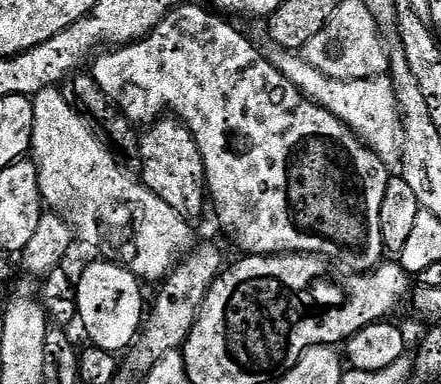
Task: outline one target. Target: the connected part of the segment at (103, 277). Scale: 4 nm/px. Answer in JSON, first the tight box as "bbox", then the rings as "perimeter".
{"bbox":[75,260,143,352],"perimeter":[[[113,260],[93,262],[75,283],[75,307],[88,341],[94,346],[124,352],[133,345],[143,326],[142,283],[128,268]]]}

